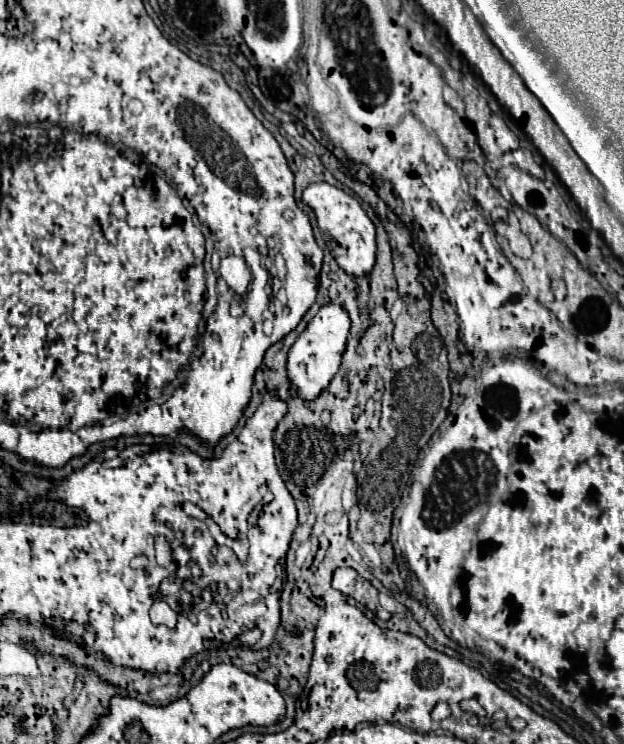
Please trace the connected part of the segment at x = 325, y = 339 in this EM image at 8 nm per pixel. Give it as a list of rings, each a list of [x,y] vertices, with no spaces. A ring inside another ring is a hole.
[[[333,304],[323,306],[289,350],[287,372],[303,400],[313,400],[315,396],[319,396],[319,392],[323,392],[323,388],[327,388],[327,384],[331,382],[331,376],[335,376],[341,364],[341,356],[345,352],[349,324],[351,322],[347,318],[347,312],[343,312],[343,308]]]

